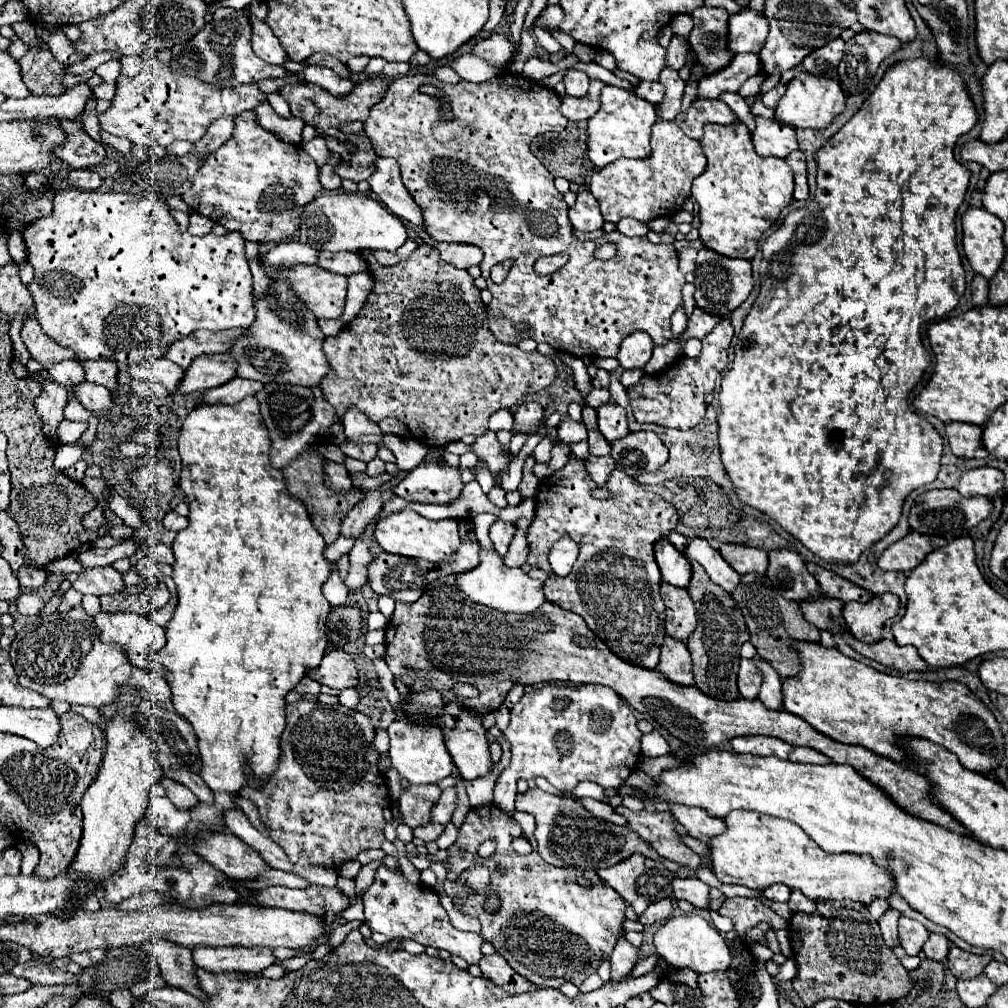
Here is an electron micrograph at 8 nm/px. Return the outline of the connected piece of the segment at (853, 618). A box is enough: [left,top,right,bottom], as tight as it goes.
[842,592,900,642]

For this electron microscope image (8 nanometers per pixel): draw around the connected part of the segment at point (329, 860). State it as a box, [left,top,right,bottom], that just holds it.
[240,700,390,870]

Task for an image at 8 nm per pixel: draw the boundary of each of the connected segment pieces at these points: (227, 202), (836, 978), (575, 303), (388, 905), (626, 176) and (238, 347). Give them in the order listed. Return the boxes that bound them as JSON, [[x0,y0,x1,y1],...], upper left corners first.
[[184,112,322,242],[790,900,910,1006],[364,34,686,358],[362,866,482,964],[590,120,706,224],[230,276,328,384]]

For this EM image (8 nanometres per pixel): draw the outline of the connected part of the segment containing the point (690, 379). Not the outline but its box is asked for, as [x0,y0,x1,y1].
[628,318,734,430]

